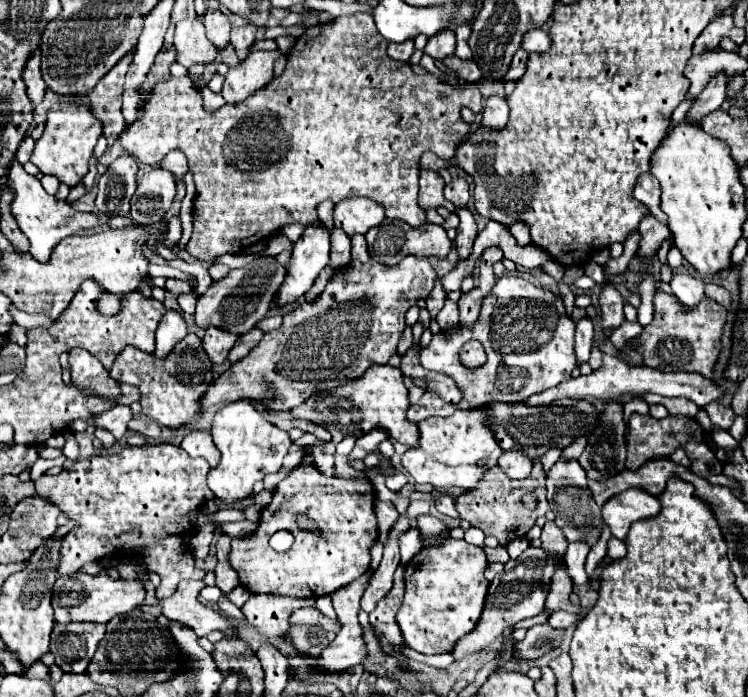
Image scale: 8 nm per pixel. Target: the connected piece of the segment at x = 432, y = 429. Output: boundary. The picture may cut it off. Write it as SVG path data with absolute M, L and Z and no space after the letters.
M483 408L477 410L455 410L453 416L447 418L427 418L419 422L421 440L417 448L411 448L403 454L403 468L417 484L431 486L461 486L475 488L475 484L483 476L483 468L491 468L497 464L503 454L489 426L485 426L487 412Z

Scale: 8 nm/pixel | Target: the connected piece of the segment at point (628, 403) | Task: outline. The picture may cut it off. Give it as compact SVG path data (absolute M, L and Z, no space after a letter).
M627 398L625 400L625 422L627 426L631 414L649 414L649 404L643 398Z

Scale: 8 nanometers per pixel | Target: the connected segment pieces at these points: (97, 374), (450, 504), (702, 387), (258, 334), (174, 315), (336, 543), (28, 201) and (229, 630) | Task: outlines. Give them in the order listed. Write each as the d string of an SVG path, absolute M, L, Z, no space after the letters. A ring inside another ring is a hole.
M75 348L68 353L72 384L81 390L101 394L109 400L119 396L119 382L115 382L103 364L87 350Z
M443 496L443 498L439 498L439 500L435 502L435 506L437 506L437 510L439 510L443 516L449 516L449 518L459 518L457 508L455 508L455 500L453 500L453 498Z
M605 354L603 356L603 368L589 374L589 376L579 376L579 378L571 378L567 382L561 382L559 386L535 394L527 400L527 404L537 406L537 404L547 404L553 402L555 398L587 398L587 396L595 396L601 400L609 400L609 398L621 398L621 396L643 396L643 394L661 394L661 396L687 396L689 400L693 400L699 408L707 406L709 402L717 400L723 396L723 390L717 388L711 380L701 378L699 374L687 374L687 372L659 372L659 370L651 370L647 366L641 368L633 368L629 364L625 364L623 360Z
M253 328L249 334L245 334L245 336L237 338L237 342L235 342L233 350L229 352L229 362L231 362L231 364L235 364L235 360L241 360L243 356L247 356L247 352L251 352L251 350L259 344L259 340L261 340L261 338L263 338L263 332L261 332L261 330L257 330L257 328Z
M167 310L163 316L159 328L157 328L157 354L159 356L169 356L173 352L175 344L181 342L187 336L187 326L183 320L183 314L177 310Z
M335 454L335 476L327 478L323 474L319 474L319 470L315 466L309 464L301 464L299 468L295 468L275 490L273 502L271 506L275 506L277 510L265 508L261 512L261 524L259 530L251 536L251 538L235 538L231 540L231 566L233 570L239 574L239 582L245 590L253 592L253 594L281 594L281 596L297 596L297 598L319 598L325 594L331 594L347 584L351 584L351 580L357 580L363 572L369 570L369 562L371 562L371 546L373 542L379 538L379 530L377 530L377 518L375 518L375 494L373 494L373 486L367 478L363 478L365 474L361 470L355 470L345 456ZM297 514L307 514L311 520L311 514L317 514L317 520L321 520L321 530L331 530L331 534L323 532L309 532L297 526ZM277 530L289 530L295 536L295 542L291 546L291 550L287 550L285 554L275 552L269 546L269 538L277 532Z
M17 160L11 166L11 174L7 178L7 184L15 192L15 200L11 204L13 216L15 216L15 220L19 224L19 228L23 230L23 234L29 238L29 242L31 242L29 254L35 256L35 260L49 260L51 258L51 248L55 248L55 244L59 244L59 240L97 224L95 214L77 212L67 202L57 202L53 196L49 196L43 190L41 182L35 176L27 174Z
M183 580L179 582L179 588L175 592L175 596L161 600L161 610L169 620L179 620L179 622L187 622L197 636L207 636L213 630L223 632L223 636L237 636L235 626L231 624L231 620L209 608L203 606L197 596L199 590L203 588L203 582L195 582L195 580Z

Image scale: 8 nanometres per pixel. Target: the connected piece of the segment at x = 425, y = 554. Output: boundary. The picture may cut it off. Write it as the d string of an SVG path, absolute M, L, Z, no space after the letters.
M445 540L441 546L423 548L405 568L407 590L396 614L409 648L421 654L445 654L475 628L485 606L489 582L483 572L487 558L483 548L465 540Z

